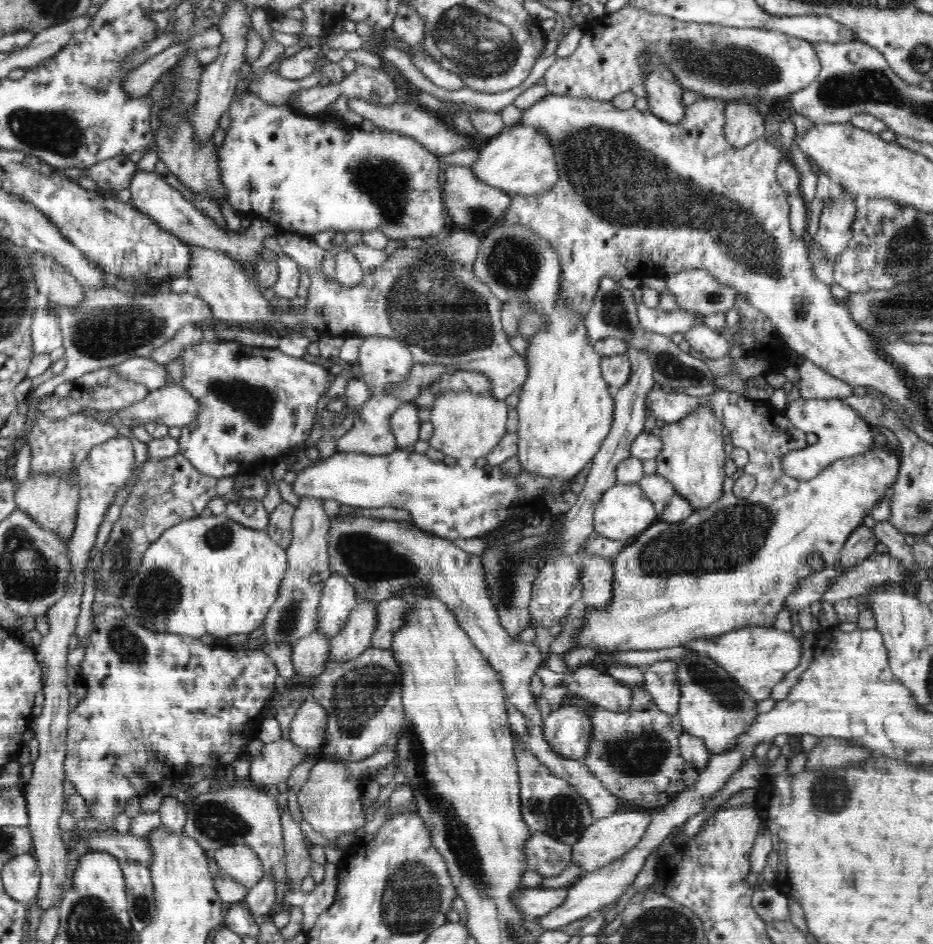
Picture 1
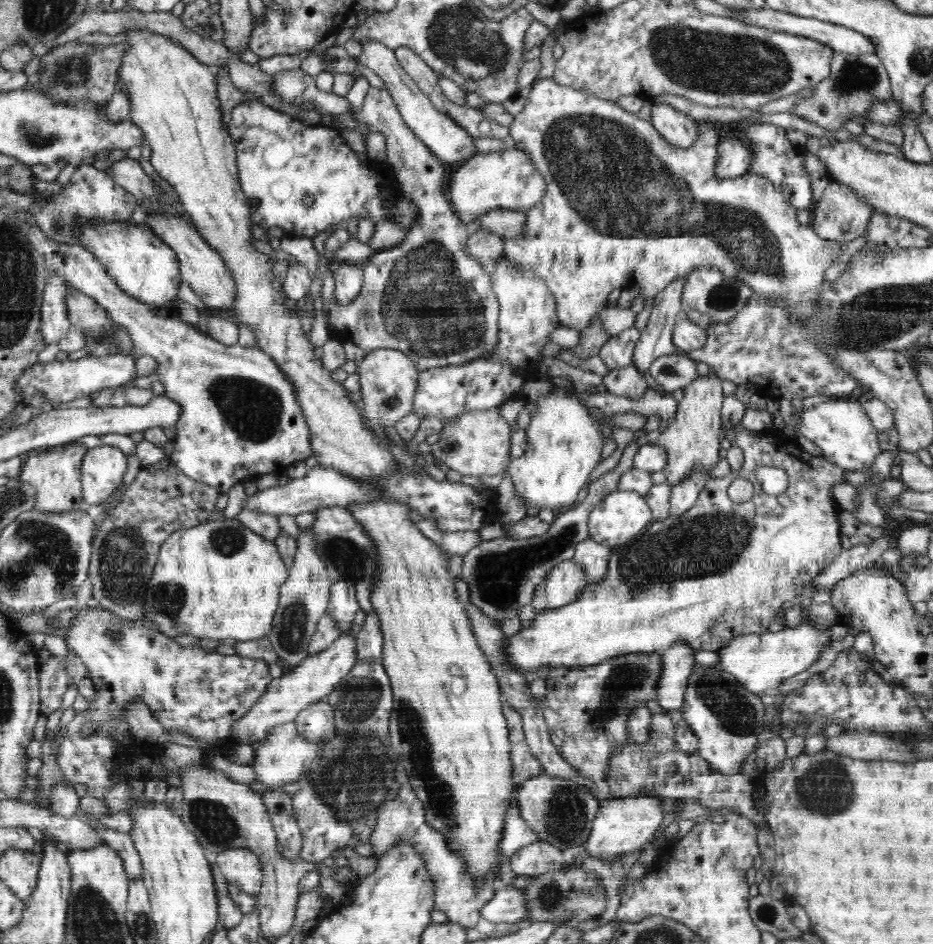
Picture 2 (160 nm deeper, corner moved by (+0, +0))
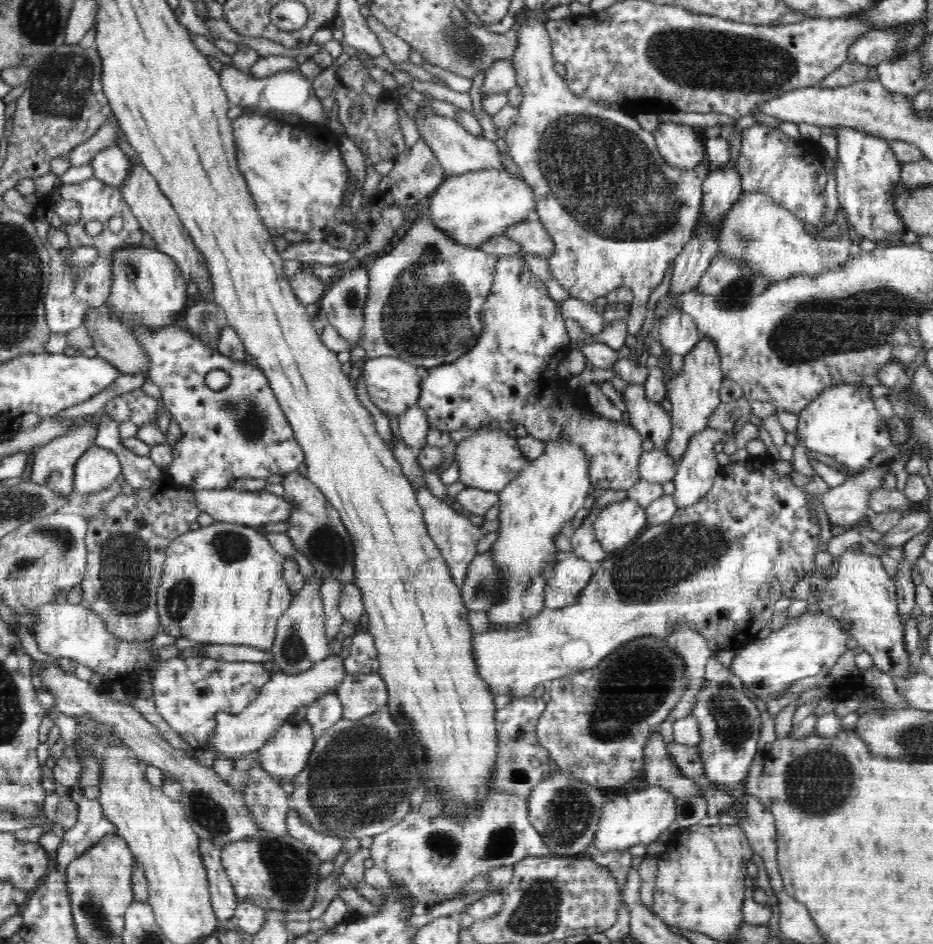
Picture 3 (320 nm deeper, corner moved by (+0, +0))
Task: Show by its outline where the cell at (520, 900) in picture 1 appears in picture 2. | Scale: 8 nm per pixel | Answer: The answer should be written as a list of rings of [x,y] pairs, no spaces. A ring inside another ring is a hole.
[[[508,886],[495,891],[494,896],[481,908],[480,916],[490,922],[520,923],[527,920],[528,907],[521,890]]]

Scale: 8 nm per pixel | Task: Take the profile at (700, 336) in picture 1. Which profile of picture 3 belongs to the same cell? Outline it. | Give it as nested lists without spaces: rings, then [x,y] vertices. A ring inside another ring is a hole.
[[[682,311],[659,320],[659,341],[672,353],[686,355],[702,338],[694,319]]]

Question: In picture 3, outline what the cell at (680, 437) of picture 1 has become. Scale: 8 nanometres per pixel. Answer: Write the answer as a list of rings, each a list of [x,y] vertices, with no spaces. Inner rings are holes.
[[[702,336],[694,348],[684,356],[681,371],[665,384],[665,394],[669,400],[667,404],[672,407],[669,412],[672,432],[666,442],[666,452],[674,457],[674,460],[678,461],[686,452],[694,433],[702,432],[709,427],[710,415],[721,403],[718,394],[724,378],[716,345],[708,337]]]

